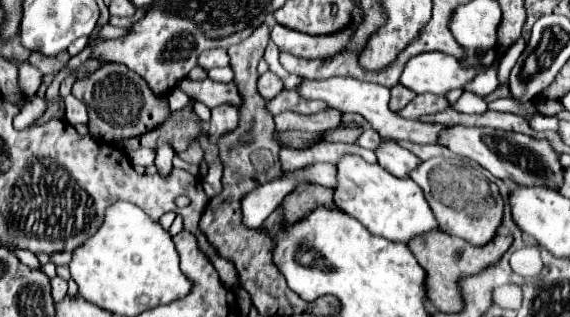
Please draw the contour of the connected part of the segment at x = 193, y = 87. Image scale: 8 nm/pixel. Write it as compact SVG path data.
M183 77L181 83L177 83L177 89L185 91L191 99L203 101L209 109L223 103L233 103L239 107L241 103L241 97L237 95L237 87L233 87L233 83L215 83L211 79L193 81L189 77Z

